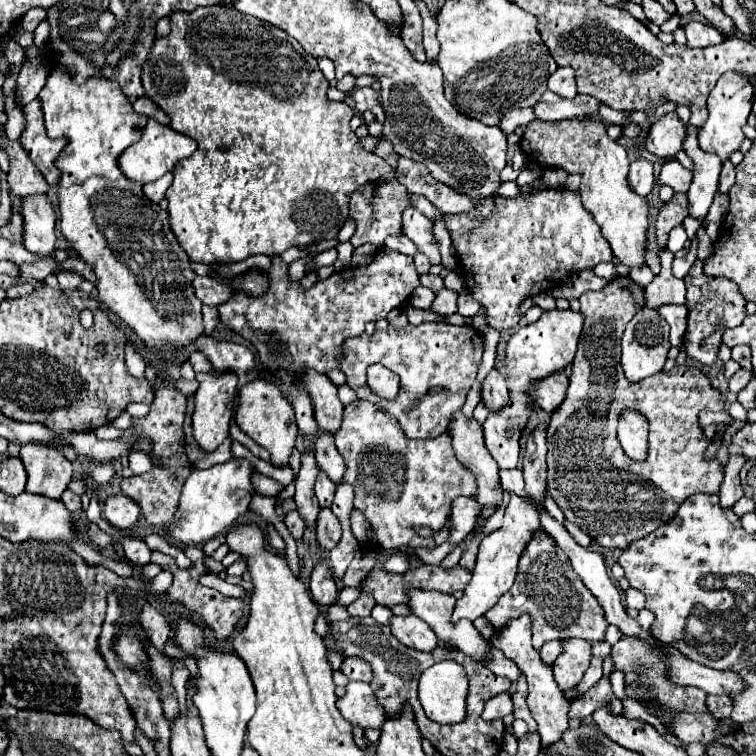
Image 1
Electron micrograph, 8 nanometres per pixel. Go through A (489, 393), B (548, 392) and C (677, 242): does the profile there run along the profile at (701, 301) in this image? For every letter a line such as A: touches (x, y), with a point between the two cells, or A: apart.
A: apart
B: apart
C: apart

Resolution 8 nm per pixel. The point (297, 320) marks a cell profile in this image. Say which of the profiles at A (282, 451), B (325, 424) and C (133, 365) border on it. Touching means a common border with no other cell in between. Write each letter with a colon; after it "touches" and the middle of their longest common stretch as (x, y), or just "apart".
A: touches (286, 397)
B: touches (309, 393)
C: apart

